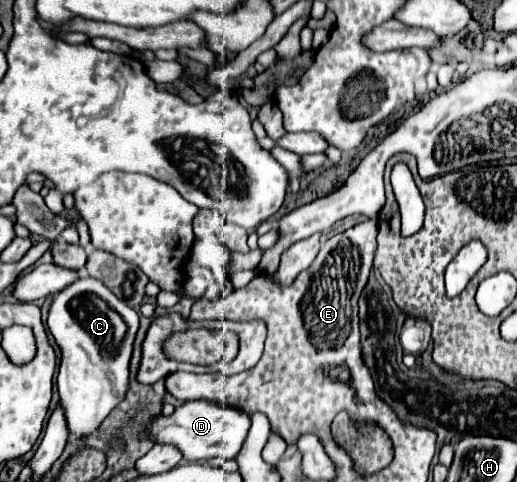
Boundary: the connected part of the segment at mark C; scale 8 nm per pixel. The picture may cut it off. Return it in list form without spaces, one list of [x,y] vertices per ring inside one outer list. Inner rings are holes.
[[[79,277],[53,297],[47,327],[61,347],[57,389],[69,435],[87,437],[125,399],[129,389],[129,363],[139,329],[139,315],[119,301],[101,281]]]

